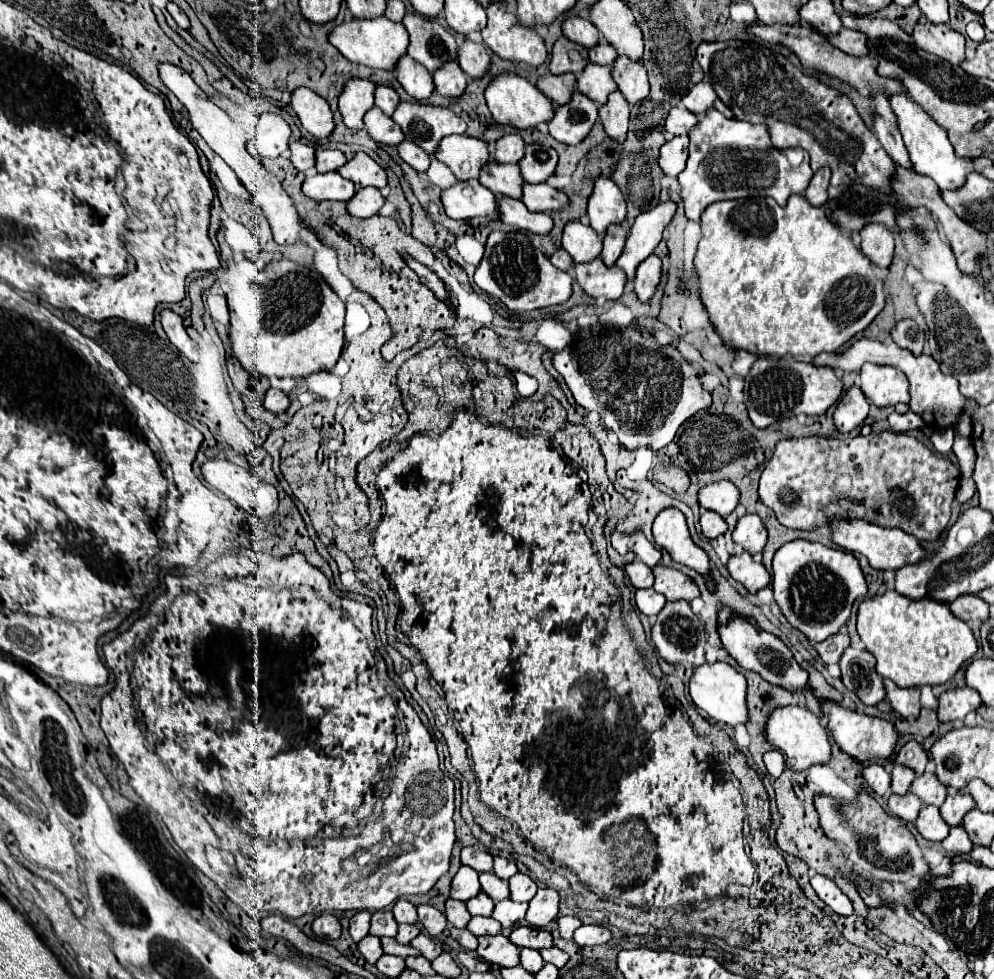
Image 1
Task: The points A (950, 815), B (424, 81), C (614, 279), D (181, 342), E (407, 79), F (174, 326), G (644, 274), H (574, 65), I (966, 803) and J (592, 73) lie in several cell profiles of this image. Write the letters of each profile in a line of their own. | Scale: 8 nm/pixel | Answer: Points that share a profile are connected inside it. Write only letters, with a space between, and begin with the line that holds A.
A I
B E
C
D F
G
H
J

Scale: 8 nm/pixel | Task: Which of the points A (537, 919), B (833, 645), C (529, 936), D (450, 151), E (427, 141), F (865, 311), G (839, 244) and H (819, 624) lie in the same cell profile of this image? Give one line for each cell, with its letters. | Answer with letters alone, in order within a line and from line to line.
A
B
C
D
E
F G
H

